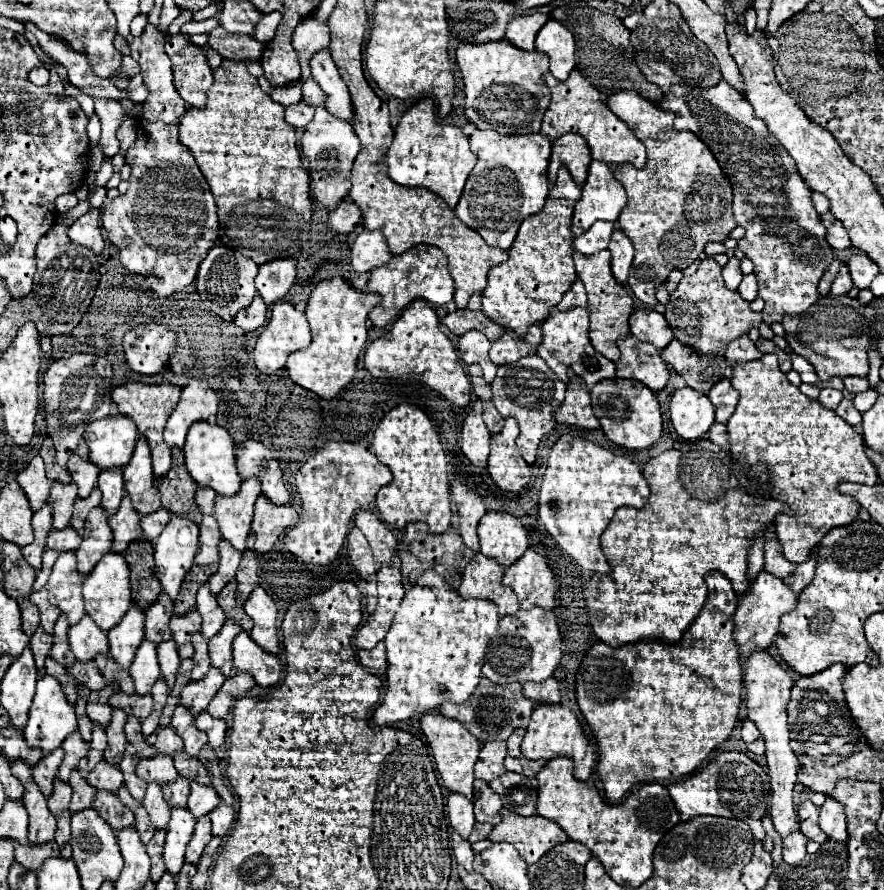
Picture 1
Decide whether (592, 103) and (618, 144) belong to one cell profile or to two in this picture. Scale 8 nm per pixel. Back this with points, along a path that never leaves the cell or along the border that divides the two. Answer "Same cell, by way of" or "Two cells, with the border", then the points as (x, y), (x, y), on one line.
Same cell, by way of (607, 139)

